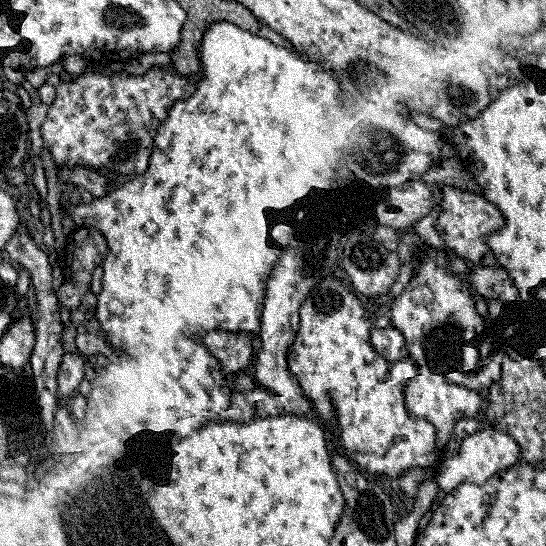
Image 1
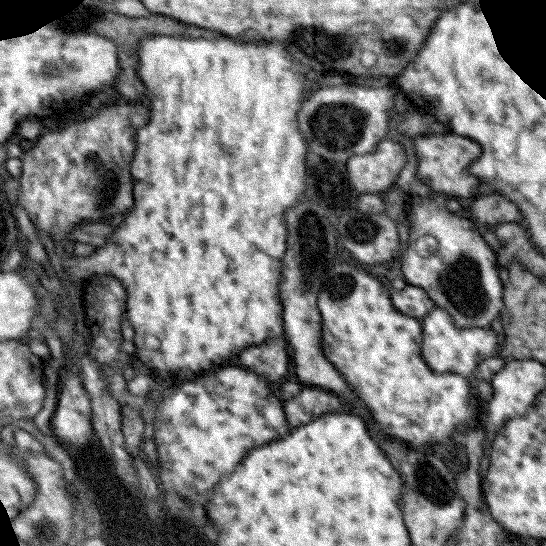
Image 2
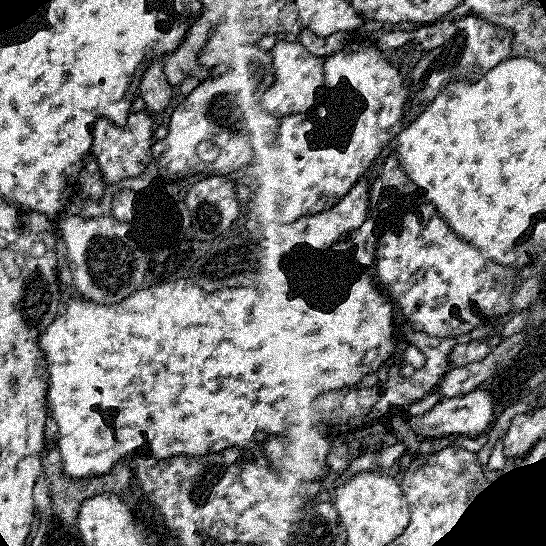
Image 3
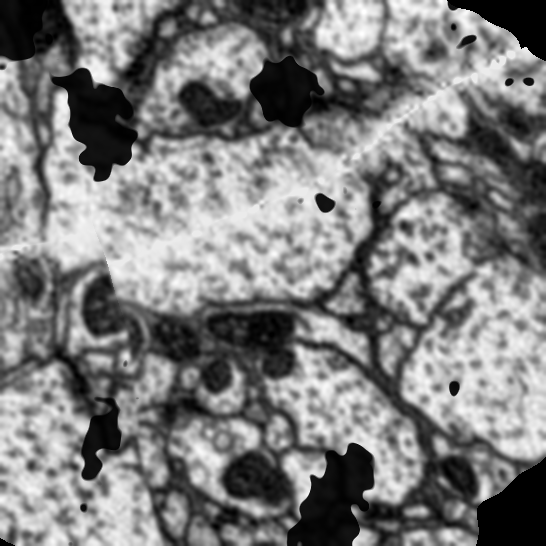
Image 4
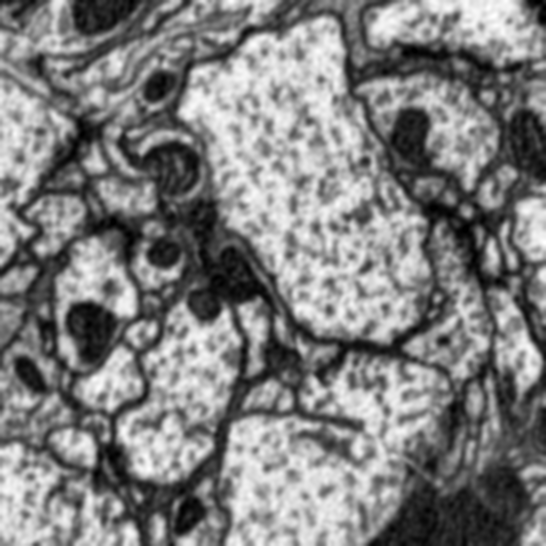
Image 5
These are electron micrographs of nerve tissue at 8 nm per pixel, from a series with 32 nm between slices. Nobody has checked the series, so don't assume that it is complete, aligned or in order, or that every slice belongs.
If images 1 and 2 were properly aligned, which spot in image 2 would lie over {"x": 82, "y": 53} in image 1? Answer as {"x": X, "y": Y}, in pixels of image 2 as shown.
{"x": 34, "y": 117}

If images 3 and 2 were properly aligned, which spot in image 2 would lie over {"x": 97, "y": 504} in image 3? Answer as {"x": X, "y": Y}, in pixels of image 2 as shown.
{"x": 107, "y": 59}

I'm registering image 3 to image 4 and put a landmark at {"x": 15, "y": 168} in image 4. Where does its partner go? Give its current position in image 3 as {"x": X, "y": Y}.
{"x": 18, "y": 404}

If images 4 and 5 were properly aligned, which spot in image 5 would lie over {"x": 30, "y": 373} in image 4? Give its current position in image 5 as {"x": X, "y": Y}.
{"x": 53, "y": 106}

